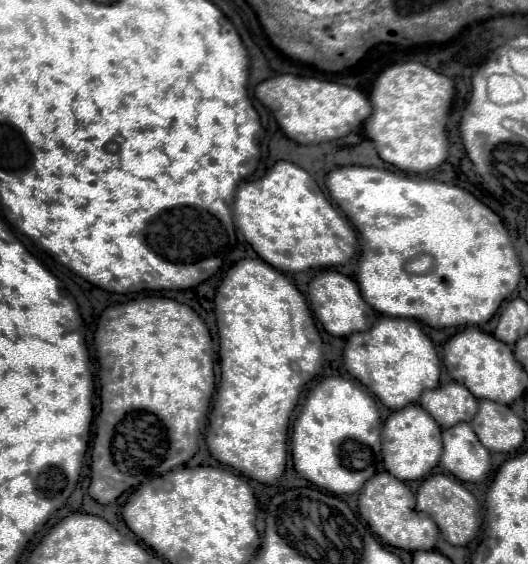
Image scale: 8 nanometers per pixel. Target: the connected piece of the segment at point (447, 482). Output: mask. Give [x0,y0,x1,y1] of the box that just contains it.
[416,473,480,545]

